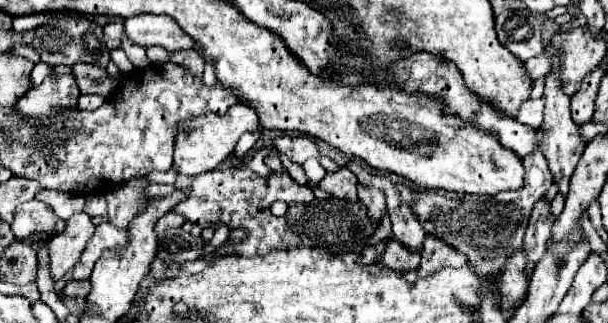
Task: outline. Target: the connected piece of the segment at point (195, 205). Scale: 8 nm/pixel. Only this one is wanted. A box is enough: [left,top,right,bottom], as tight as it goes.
[171,169,313,257]

